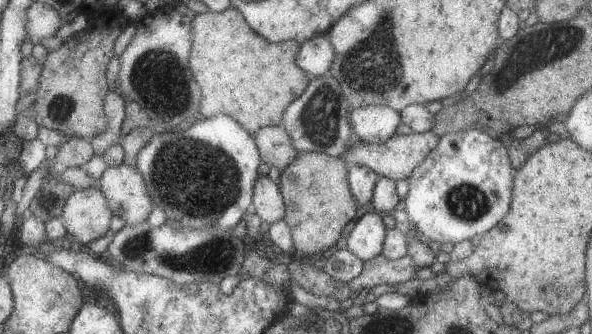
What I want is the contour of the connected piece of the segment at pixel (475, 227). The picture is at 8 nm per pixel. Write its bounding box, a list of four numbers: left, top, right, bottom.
[400,129,514,245]

